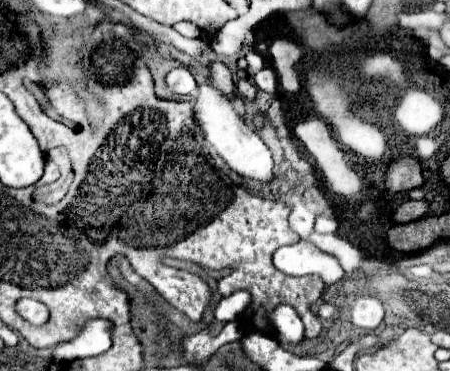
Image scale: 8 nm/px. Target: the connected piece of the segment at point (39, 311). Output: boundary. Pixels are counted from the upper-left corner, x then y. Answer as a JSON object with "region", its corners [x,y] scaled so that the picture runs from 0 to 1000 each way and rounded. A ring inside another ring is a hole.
{"region":[[[47,806],[38,817],[38,838],[47,854],[56,854],[73,876],[96,876],[109,860],[104,827],[87,811],[73,811],[73,806]]]}

